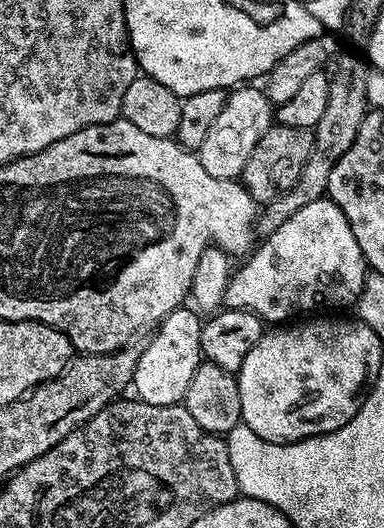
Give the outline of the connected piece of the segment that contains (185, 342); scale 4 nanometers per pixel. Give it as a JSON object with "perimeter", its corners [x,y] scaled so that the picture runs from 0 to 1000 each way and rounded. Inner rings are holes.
{"perimeter":[[[474,580],[435,595],[427,606],[406,616],[396,631],[401,636],[391,640],[388,653],[367,659],[367,676],[352,693],[341,735],[344,741],[357,741],[349,742],[354,756],[393,769],[445,769],[479,759],[487,731],[497,731],[497,716],[508,716],[508,701],[529,686],[526,612],[526,600],[500,581]]]}

